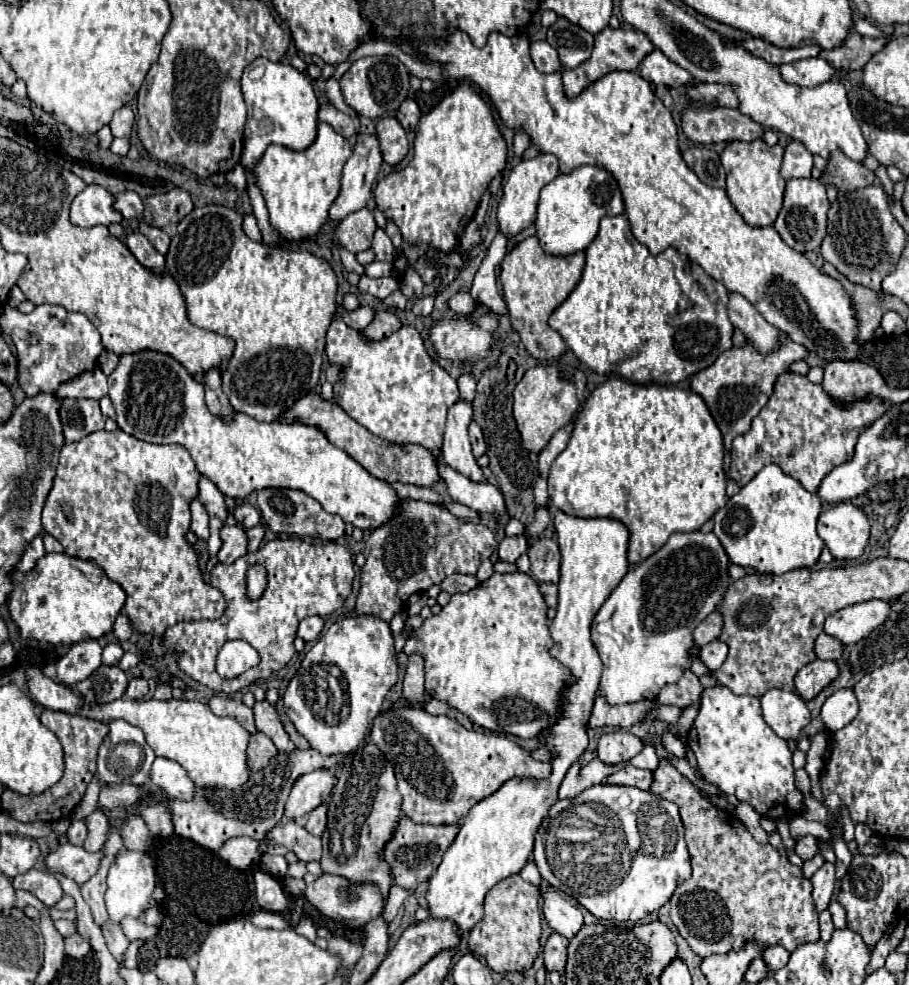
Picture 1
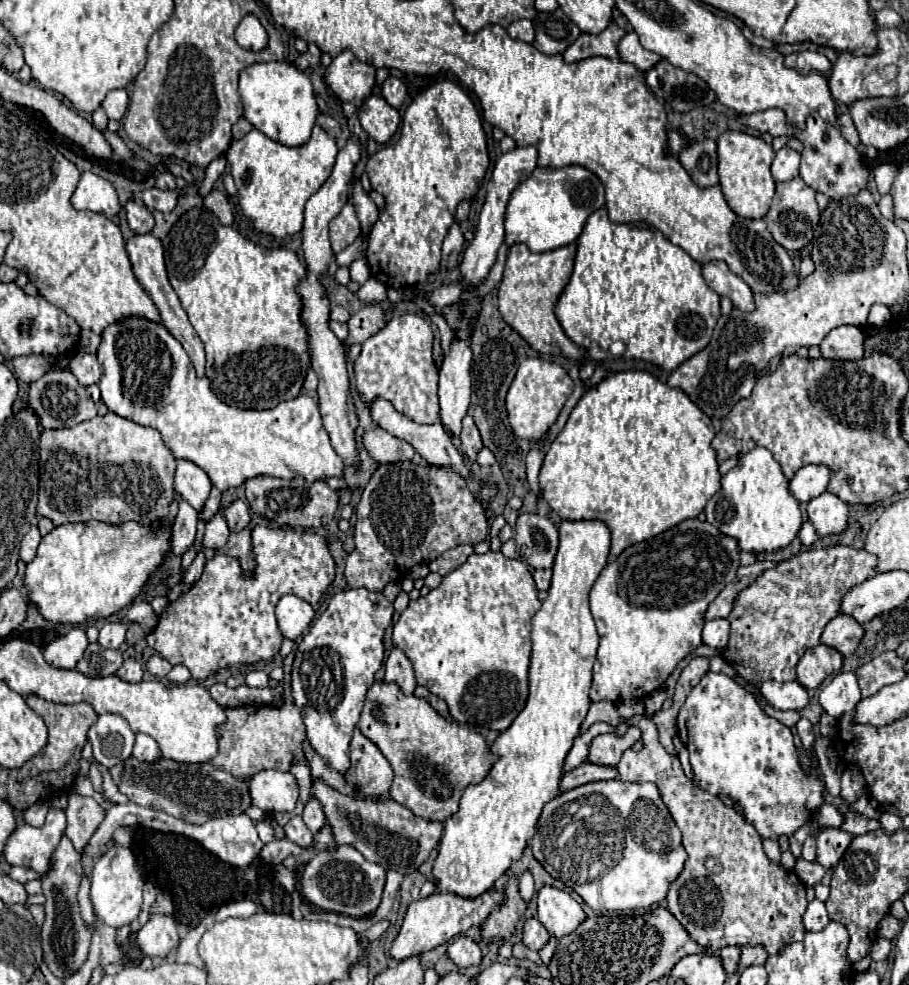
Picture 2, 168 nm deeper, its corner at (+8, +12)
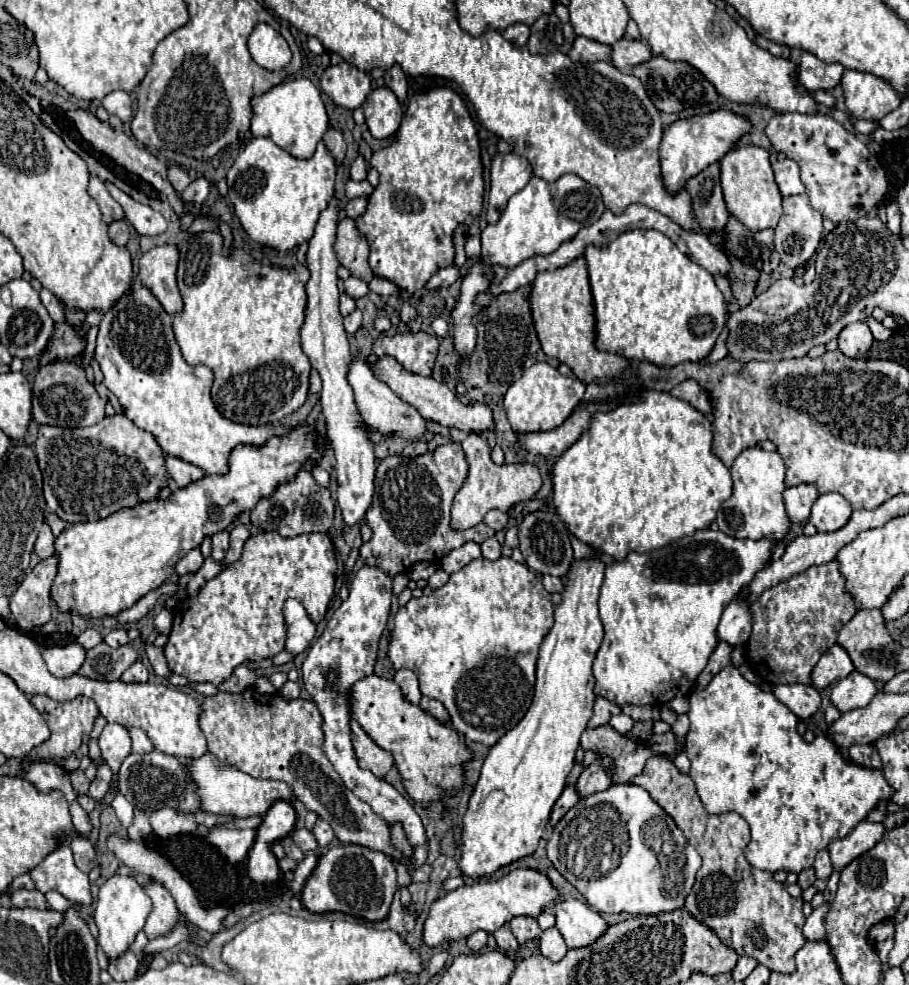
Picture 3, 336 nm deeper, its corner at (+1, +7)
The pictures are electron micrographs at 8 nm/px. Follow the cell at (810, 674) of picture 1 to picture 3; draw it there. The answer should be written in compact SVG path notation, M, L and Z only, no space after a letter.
M838 643L832 645L818 661L818 665L812 671L812 685L822 691L828 685L848 677L854 671L854 665L846 653L844 647L840 647Z

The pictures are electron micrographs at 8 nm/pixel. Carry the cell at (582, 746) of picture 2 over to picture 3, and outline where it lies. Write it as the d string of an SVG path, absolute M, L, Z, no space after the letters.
M620 713L620 715L614 715L612 719L610 719L610 725L618 731L618 733L628 733L632 727L634 727L634 719L630 717L630 715L624 715L624 713Z

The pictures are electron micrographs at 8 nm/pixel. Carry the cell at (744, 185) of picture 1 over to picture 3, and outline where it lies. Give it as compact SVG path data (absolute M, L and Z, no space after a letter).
M748 145L736 147L724 155L720 161L720 185L726 201L726 209L744 227L752 231L774 229L782 213L782 195L774 181L774 171L770 167L770 153L766 149Z

